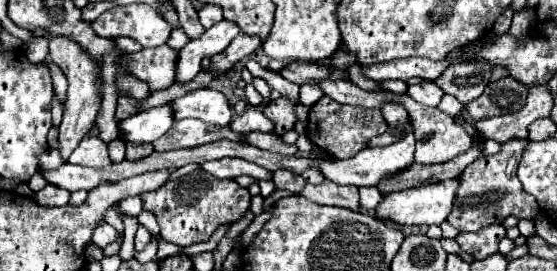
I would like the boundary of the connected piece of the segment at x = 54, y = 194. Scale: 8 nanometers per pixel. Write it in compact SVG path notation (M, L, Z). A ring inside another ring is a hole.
M47 185L45 189L34 193L33 200L39 202L40 205L49 205L49 207L55 207L55 205L65 205L69 201L69 191L67 189L61 189L57 185Z

